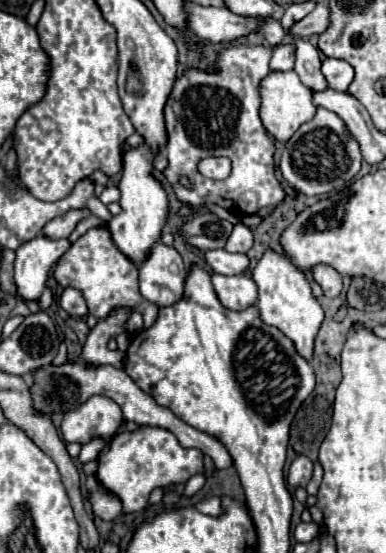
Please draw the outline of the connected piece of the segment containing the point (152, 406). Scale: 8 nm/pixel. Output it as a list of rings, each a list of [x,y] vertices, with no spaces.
[[[76,361],[76,363],[64,363],[60,367],[48,365],[48,367],[38,369],[32,375],[34,407],[38,411],[42,411],[42,413],[48,413],[48,415],[52,415],[54,411],[62,411],[62,413],[72,411],[72,409],[80,407],[86,399],[90,399],[92,395],[96,395],[96,393],[114,395],[114,401],[120,405],[126,421],[134,421],[138,425],[150,425],[150,427],[168,429],[168,431],[172,431],[178,437],[178,441],[180,441],[182,447],[186,447],[186,449],[200,449],[202,453],[210,455],[214,459],[216,469],[226,469],[226,467],[232,465],[232,457],[228,455],[226,447],[220,441],[216,441],[212,435],[208,435],[204,431],[194,429],[192,425],[188,425],[182,419],[178,419],[170,409],[158,405],[122,369],[116,369],[116,367],[110,367],[110,365],[104,365],[104,367],[88,367],[88,365],[80,363],[80,361]]]

